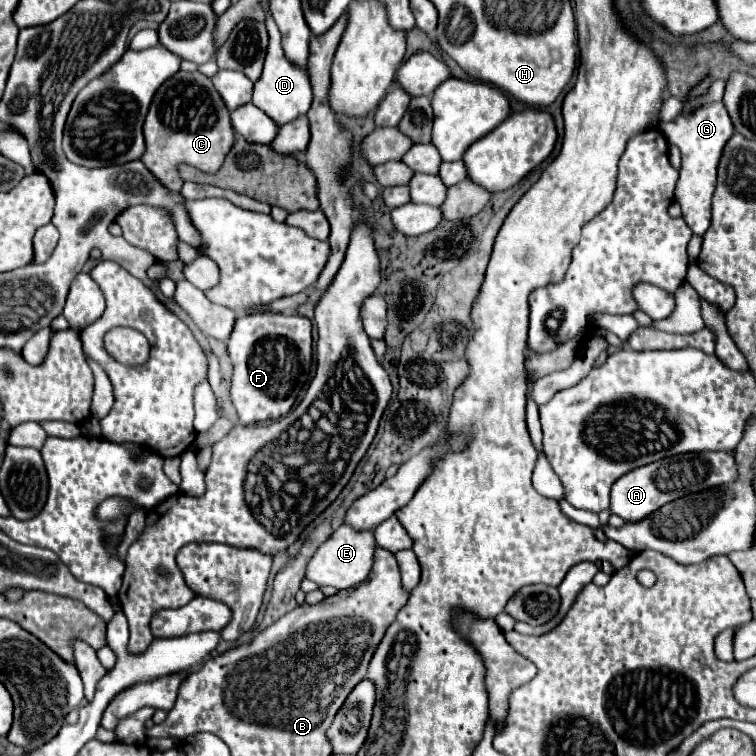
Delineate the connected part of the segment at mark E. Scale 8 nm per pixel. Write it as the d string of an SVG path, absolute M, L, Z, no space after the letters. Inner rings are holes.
M344 524L312 556L308 570L306 570L306 578L320 586L334 586L338 590L354 588L368 578L372 564L374 564L374 550L376 550L374 530L360 532L360 530L354 530L352 526Z

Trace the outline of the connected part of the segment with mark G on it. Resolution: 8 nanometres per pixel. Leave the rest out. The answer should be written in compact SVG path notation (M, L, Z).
M706 102L692 112L680 112L672 122L660 122L658 128L666 134L668 142L682 152L682 168L676 184L676 200L682 206L682 218L696 236L702 236L710 224L710 200L716 186L716 168L722 156L722 148L734 134L730 116L722 102Z

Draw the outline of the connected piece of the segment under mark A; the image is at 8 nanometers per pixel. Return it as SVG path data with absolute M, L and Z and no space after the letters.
M688 452L672 458L664 458L658 462L652 462L648 466L640 466L634 472L624 474L620 480L612 486L612 498L610 498L610 514L620 516L624 522L640 522L644 516L650 516L664 504L682 498L686 494L702 492L712 486L724 486L732 482L738 476L736 462L732 452Z

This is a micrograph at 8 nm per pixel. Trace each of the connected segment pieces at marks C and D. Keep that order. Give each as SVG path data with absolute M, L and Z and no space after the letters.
M180 70L158 88L144 122L144 138L146 152L140 160L166 188L180 192L184 180L178 174L178 162L196 166L202 172L218 172L234 144L234 128L230 110L214 90L212 80L200 72Z
M272 16L266 18L266 28L270 34L270 44L268 44L268 54L266 54L266 62L264 62L264 72L262 72L260 80L254 84L252 102L258 108L262 108L264 112L268 112L268 116L272 116L272 120L276 120L276 124L282 126L290 120L296 120L298 116L304 116L310 110L312 86L310 86L308 70L292 64L284 56L282 42L280 42L280 30L276 28L276 22L272 20Z

